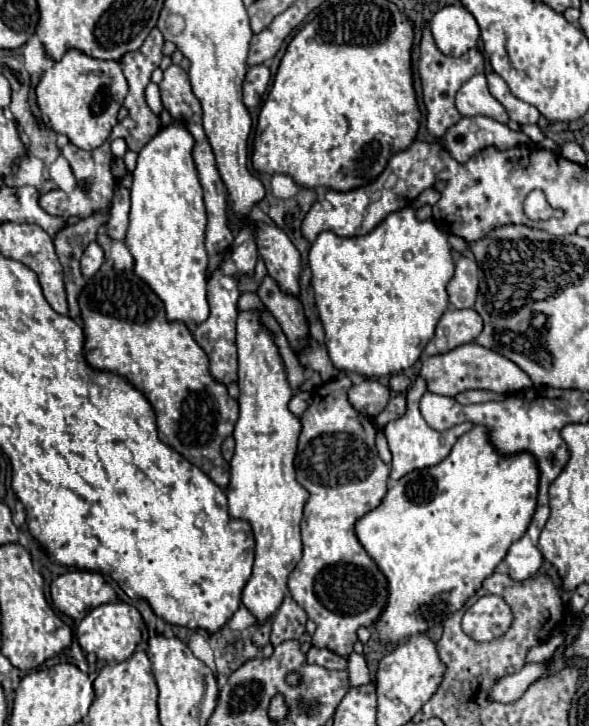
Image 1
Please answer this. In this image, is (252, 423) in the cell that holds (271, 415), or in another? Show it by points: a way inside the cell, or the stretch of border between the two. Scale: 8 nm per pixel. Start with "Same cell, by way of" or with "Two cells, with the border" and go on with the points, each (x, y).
Same cell, by way of (262, 421)

